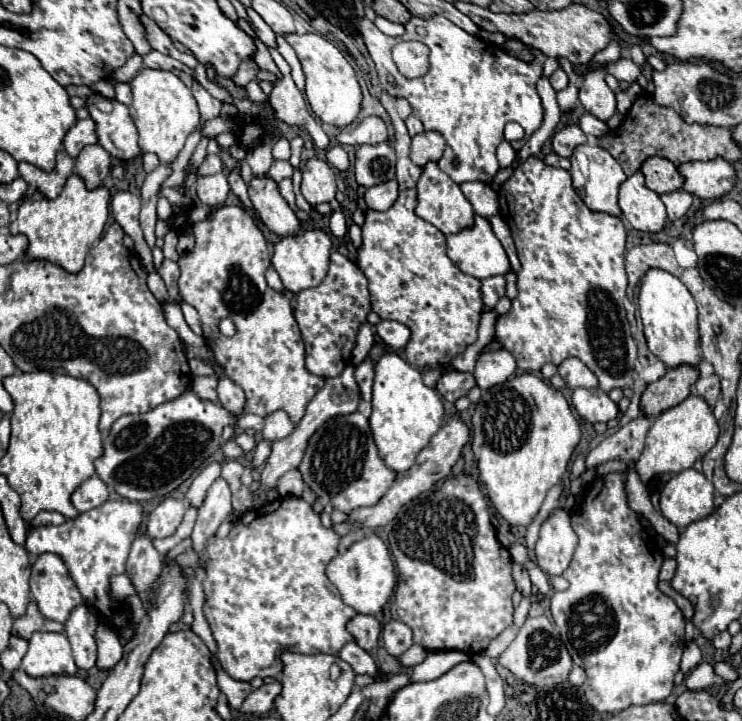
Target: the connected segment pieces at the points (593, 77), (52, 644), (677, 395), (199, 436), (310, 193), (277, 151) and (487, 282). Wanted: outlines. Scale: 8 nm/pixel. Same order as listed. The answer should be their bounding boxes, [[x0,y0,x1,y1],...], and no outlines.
[[579,68,615,120],[21,632,75,676],[643,364,699,416],[95,390,263,502],[301,158,335,206],[273,138,291,160],[481,276,505,310]]

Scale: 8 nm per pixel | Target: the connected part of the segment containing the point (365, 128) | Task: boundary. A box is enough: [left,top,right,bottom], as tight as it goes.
[335,116,387,146]

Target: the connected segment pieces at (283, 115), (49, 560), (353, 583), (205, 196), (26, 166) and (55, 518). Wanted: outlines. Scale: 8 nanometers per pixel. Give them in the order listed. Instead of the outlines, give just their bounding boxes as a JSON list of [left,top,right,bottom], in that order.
[[257,70,329,148],[31,552,83,622],[327,534,395,614],[197,172,229,208],[19,150,73,198],[31,512,65,526]]

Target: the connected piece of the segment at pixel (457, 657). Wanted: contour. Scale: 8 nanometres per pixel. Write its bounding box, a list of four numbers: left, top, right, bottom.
[409,652,471,682]

